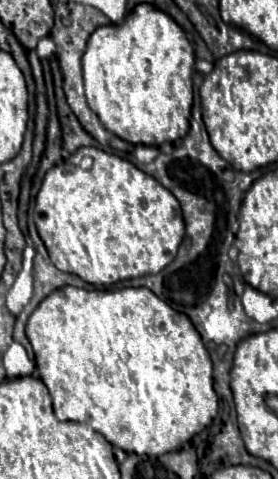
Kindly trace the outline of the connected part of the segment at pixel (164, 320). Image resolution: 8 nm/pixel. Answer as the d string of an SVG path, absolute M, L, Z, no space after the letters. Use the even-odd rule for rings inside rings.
M64 286L38 304L28 318L26 336L34 348L38 376L52 394L56 418L86 424L126 452L160 456L178 450L218 412L212 360L200 334L186 314L172 310L148 288L84 290Z

